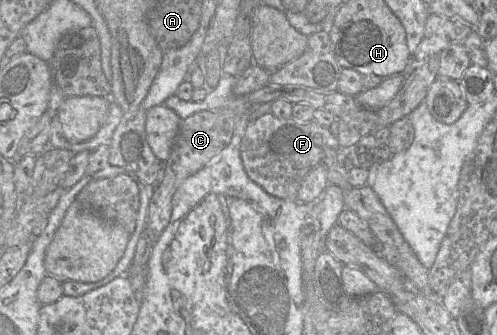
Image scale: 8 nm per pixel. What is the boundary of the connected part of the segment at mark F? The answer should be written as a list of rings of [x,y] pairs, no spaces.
[[[271,112],[247,125],[240,143],[243,166],[249,178],[268,194],[288,201],[298,201],[298,191],[305,176],[321,164],[325,148],[339,149],[337,137],[316,121],[297,122],[278,119]]]

